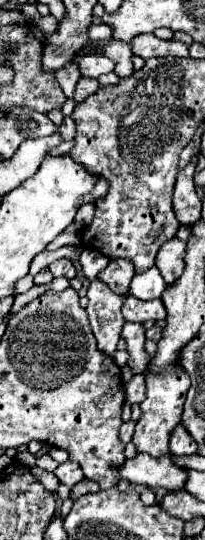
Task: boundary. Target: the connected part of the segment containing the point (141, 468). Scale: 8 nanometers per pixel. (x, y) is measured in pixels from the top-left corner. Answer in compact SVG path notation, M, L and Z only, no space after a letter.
M139 453L135 459L127 459L119 473L129 483L145 487L163 487L167 491L181 491L187 481L187 469L175 465L171 461L171 455L155 459L145 453Z

